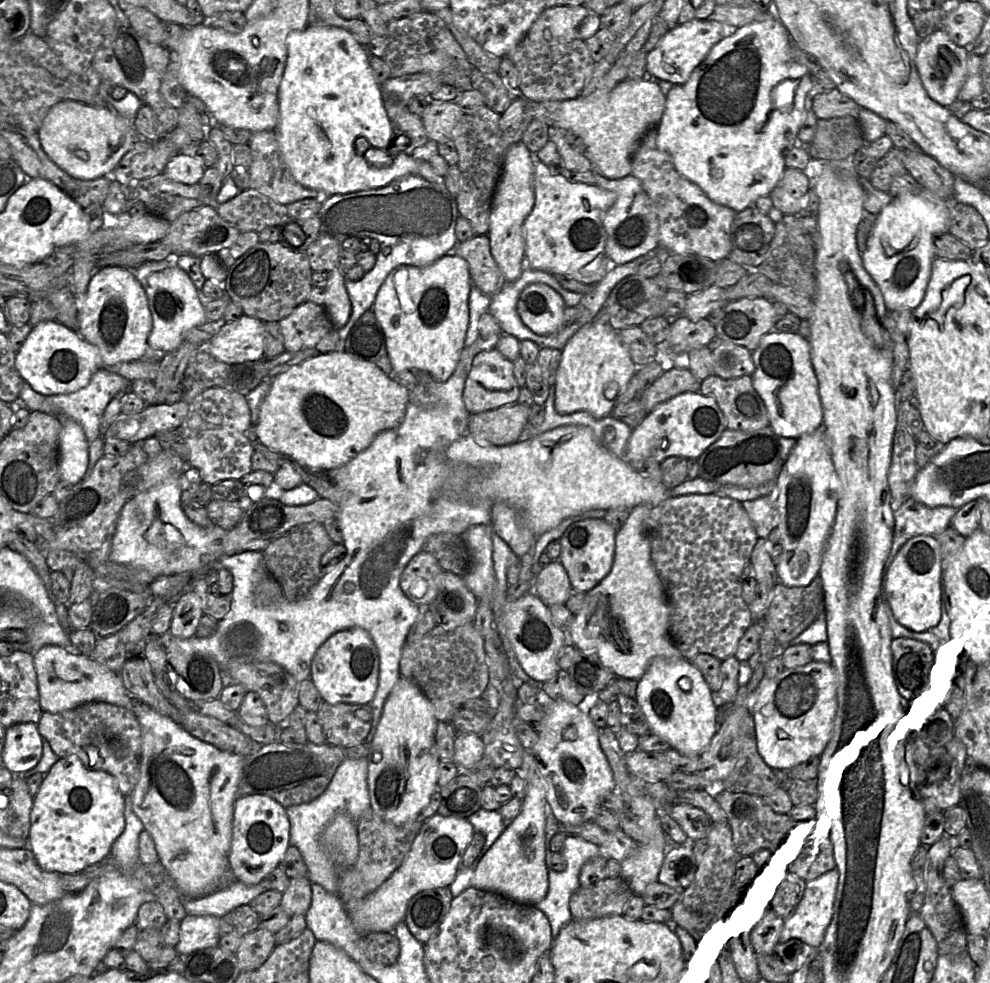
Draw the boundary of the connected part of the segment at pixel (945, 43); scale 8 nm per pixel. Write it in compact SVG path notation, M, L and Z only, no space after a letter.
M937 28L930 36L919 41L916 68L922 85L932 100L944 107L949 107L957 100L967 79L969 55L967 49L955 44L943 28Z

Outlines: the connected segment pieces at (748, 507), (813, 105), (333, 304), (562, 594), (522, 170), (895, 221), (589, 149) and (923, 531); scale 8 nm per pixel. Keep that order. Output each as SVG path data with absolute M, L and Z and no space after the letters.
M775 495L763 496L741 503L754 524L759 538L767 538L771 531L778 526Z
M836 88L810 99L809 106L819 120L845 116L858 118L861 109L852 98Z
M339 267L328 272L323 306L336 329L342 328L351 314L351 302L345 287L345 280L346 275Z
M557 560L543 568L534 578L533 592L547 605L566 603L572 585L568 573L562 563Z
M519 141L512 144L505 154L502 172L492 198L487 233L490 241L490 252L503 273L506 282L516 281L523 269L527 267L524 221L530 214L533 205L534 190L531 152L522 141Z
M922 190L917 195L903 194L894 197L892 201L883 208L881 213L877 215L875 223L867 240L866 250L862 253L862 262L866 272L871 276L875 284L879 287L884 299L885 306L889 312L902 309L909 309L914 311L923 301L931 275L932 262L936 258L935 241L939 236L949 232L949 204L950 201L940 198L930 191Z
M625 79L607 93L593 93L567 100L527 101L527 113L534 120L570 131L583 139L585 155L603 176L620 179L631 174L631 158L646 131L657 126L664 113L666 96L655 82L647 79Z
M909 498L906 502L904 502L900 506L900 508L895 510L894 512L895 527L894 527L893 541L889 556L886 560L883 570L884 581L886 582L886 576L895 557L897 556L901 548L909 540L920 535L937 536L941 534L947 528L951 527L952 519L955 516L957 510L958 509L949 506L928 507L924 504L916 502L912 498Z

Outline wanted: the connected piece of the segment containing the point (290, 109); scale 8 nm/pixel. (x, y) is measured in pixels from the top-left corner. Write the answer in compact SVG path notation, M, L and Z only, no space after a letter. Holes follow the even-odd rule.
M308 25L303 30L292 31L287 37L287 58L285 62L283 76L278 88L278 103L279 103L279 122L275 129L278 138L280 150L290 173L294 179L304 187L314 189L318 193L332 194L345 194L361 190L369 190L384 187L391 182L405 176L405 175L418 175L429 182L443 183L444 178L439 176L433 167L427 161L415 158L412 154L408 155L402 152L394 154L390 151L392 141L392 128L385 108L383 106L381 90L376 83L373 70L369 64L368 52L356 38L347 30L339 27L332 26L310 26ZM370 149L381 149L392 154L390 164L387 166L376 167L371 165L364 154Z

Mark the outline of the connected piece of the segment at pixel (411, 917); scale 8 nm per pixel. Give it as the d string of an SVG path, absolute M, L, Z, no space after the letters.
M449 886L421 891L410 899L404 922L418 941L426 945L445 919L453 899Z

